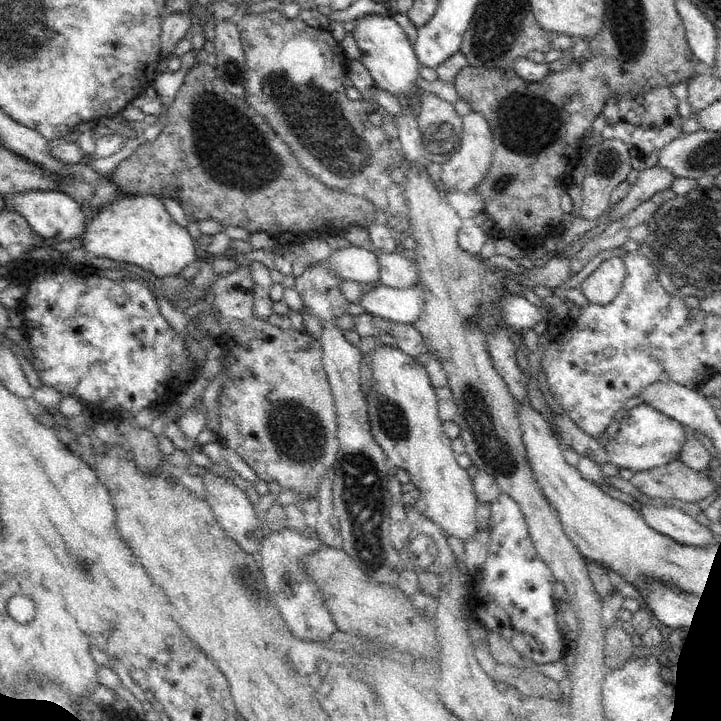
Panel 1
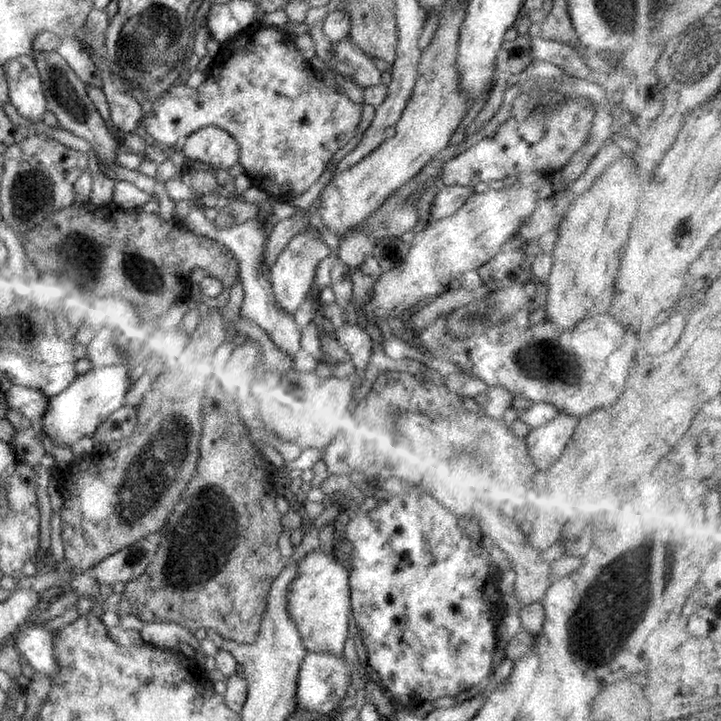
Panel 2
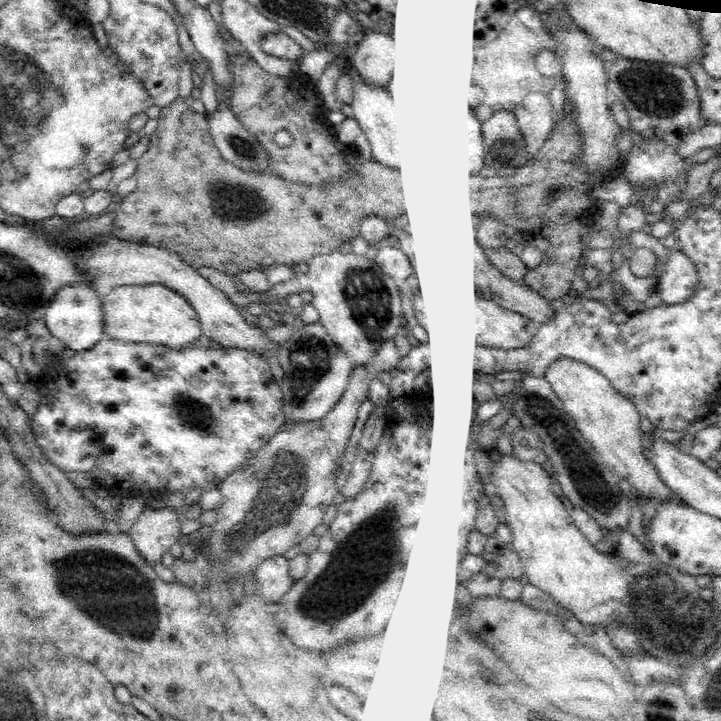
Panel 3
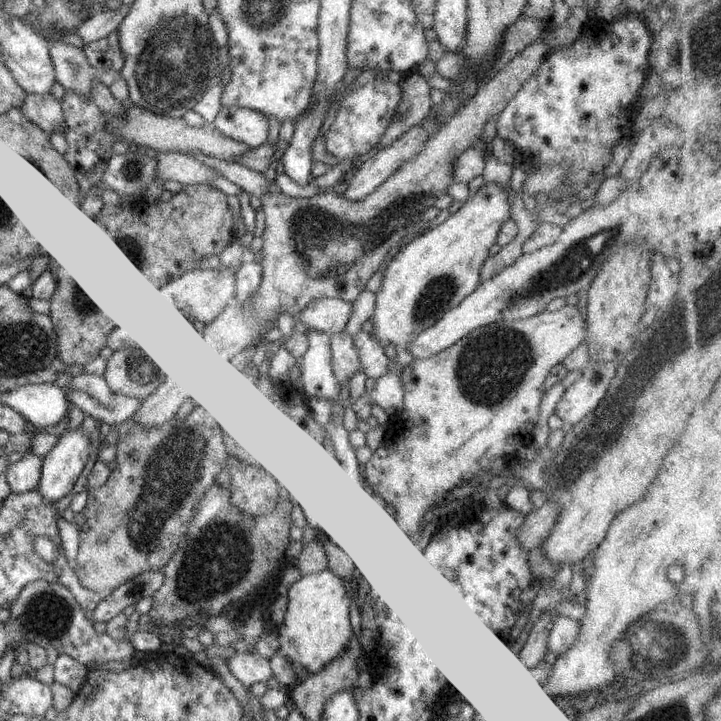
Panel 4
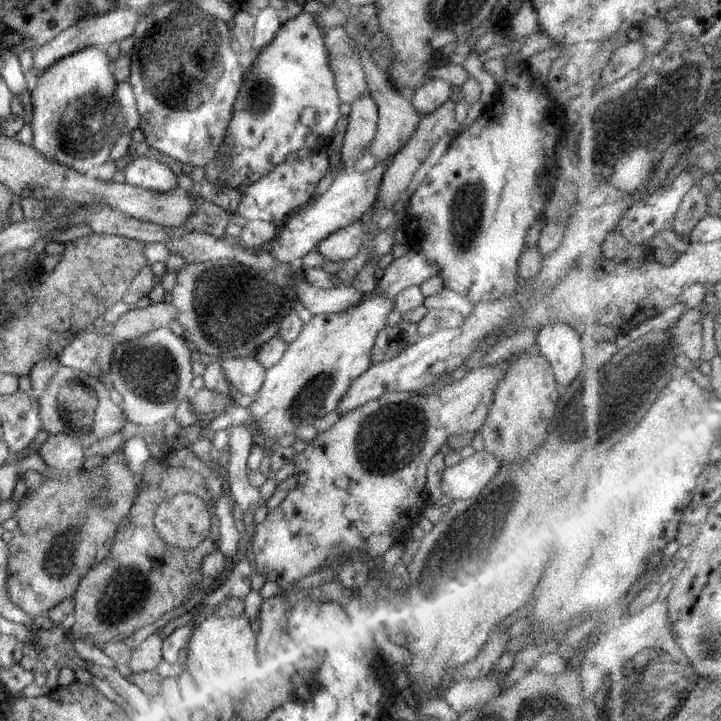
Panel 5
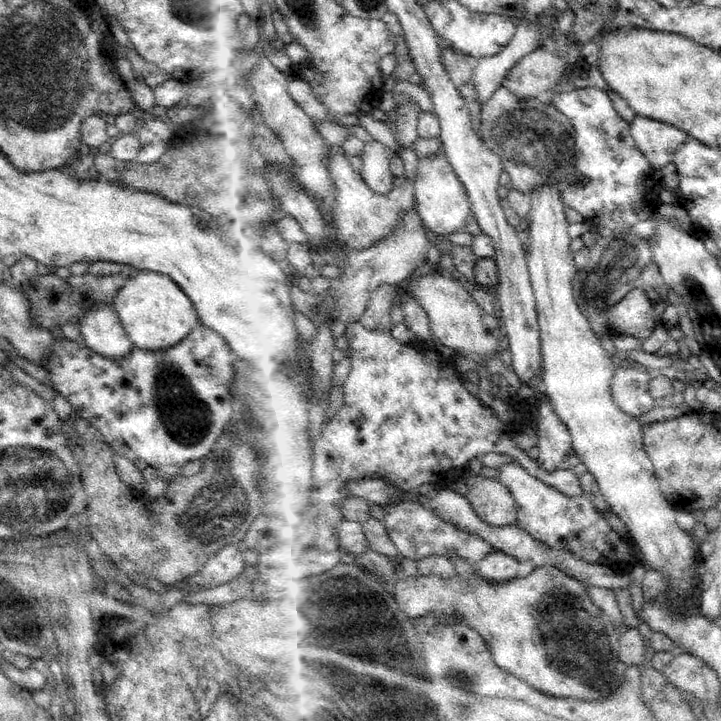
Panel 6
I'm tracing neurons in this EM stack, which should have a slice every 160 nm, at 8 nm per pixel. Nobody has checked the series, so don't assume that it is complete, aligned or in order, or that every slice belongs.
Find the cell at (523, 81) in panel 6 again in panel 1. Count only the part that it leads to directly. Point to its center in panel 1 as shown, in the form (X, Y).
(465, 167)

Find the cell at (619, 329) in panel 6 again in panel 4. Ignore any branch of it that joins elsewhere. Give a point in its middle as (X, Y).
(250, 128)

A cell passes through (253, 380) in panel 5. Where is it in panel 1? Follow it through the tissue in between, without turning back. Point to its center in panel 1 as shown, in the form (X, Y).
(396, 270)

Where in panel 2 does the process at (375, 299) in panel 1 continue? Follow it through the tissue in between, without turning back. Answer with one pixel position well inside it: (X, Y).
(247, 241)

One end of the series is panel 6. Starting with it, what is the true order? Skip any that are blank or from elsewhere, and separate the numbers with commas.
6, 3, 2, 1, 4, 5

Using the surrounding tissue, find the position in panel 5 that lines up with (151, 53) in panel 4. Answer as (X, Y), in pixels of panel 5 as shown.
(68, 102)

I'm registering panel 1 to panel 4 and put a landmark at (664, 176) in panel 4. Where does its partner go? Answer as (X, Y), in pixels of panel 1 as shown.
(411, 653)

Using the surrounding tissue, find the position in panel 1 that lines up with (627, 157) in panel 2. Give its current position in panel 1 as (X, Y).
(479, 678)

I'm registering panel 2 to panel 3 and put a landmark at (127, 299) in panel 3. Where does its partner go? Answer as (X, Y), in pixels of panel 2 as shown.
(315, 624)

